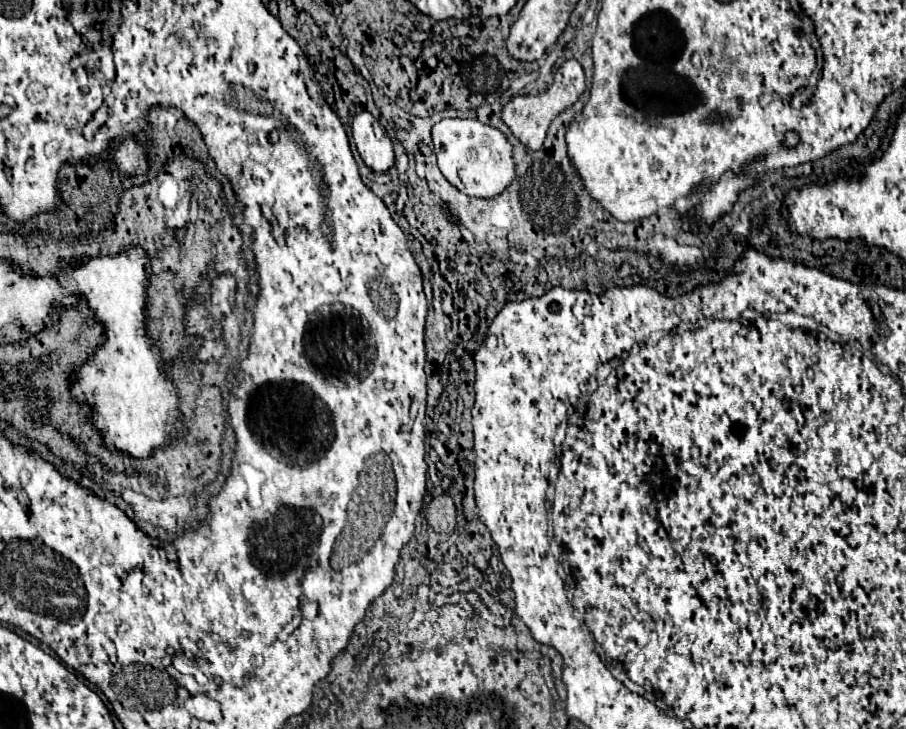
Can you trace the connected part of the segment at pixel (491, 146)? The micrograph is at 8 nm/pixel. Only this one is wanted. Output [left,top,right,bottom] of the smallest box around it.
[432,119,514,199]

